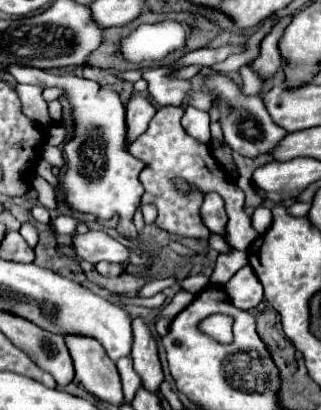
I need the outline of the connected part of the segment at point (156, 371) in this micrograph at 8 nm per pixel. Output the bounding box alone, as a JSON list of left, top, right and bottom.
[131,318,163,392]

